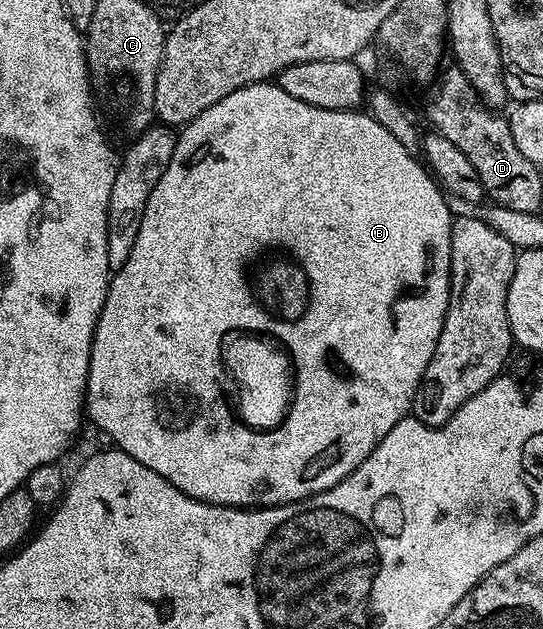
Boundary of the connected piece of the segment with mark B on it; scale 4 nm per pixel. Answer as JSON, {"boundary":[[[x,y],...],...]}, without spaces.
{"boundary":[[[273,81],[253,82],[244,88],[236,88],[236,92],[228,92],[224,100],[216,100],[212,108],[204,108],[200,116],[181,127],[177,135],[178,143],[172,152],[172,160],[168,168],[164,168],[164,176],[160,176],[160,184],[148,196],[148,204],[144,204],[144,216],[140,220],[140,232],[136,232],[136,244],[132,244],[132,252],[128,252],[128,260],[119,270],[113,271],[110,287],[104,300],[104,308],[98,317],[94,329],[94,343],[90,349],[90,371],[86,381],[85,417],[90,418],[111,438],[113,445],[128,456],[140,460],[152,472],[160,472],[168,484],[180,488],[189,498],[201,502],[211,502],[217,506],[241,506],[257,508],[259,506],[283,506],[289,502],[299,502],[310,498],[313,494],[324,492],[340,480],[344,480],[365,458],[371,454],[396,428],[401,418],[411,413],[414,394],[422,382],[424,372],[428,368],[428,360],[432,360],[432,352],[436,352],[436,340],[440,340],[440,332],[444,328],[444,316],[450,299],[450,223],[452,215],[446,203],[447,195],[438,185],[433,174],[417,157],[409,155],[400,141],[382,127],[369,113],[358,110],[329,110],[312,104],[304,104],[304,100],[296,100],[296,96],[288,96],[284,88]]]}

